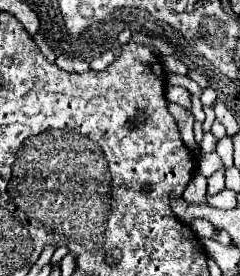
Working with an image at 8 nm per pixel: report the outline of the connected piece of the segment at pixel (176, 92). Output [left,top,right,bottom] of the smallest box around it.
[166,85,190,111]

